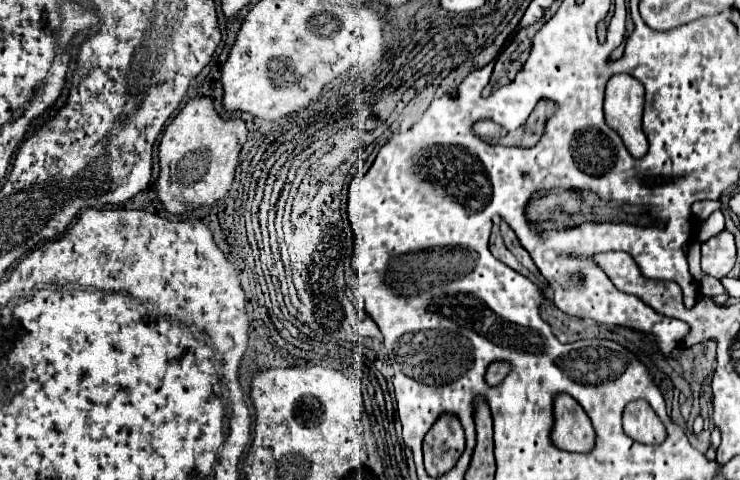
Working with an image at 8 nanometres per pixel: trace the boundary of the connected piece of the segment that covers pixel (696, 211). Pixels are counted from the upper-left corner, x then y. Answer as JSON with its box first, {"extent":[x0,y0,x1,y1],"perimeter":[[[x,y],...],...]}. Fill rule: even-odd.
{"extent":[692,200,720,221],"perimeter":[[[702,200],[695,202],[692,207],[692,214],[698,219],[704,221],[710,214],[716,211],[716,204],[720,202],[719,200]]]}

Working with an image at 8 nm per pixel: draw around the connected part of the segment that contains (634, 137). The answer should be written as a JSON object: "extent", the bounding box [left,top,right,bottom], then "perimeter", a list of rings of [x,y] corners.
{"extent":[605,74,647,158],"perimeter":[[[615,74],[607,82],[605,92],[605,120],[609,128],[621,134],[627,150],[641,158],[647,152],[647,140],[643,140],[641,126],[643,114],[643,86],[625,74]]]}

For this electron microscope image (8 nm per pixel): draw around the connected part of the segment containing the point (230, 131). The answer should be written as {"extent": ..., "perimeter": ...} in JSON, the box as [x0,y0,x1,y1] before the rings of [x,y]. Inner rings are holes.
{"extent":[155,96,247,214],"perimeter":[[[197,96],[165,128],[159,142],[159,178],[155,182],[157,200],[171,214],[191,214],[197,208],[213,206],[221,200],[233,184],[235,166],[241,146],[247,140],[247,126],[243,120],[223,120],[213,110],[211,98]]]}

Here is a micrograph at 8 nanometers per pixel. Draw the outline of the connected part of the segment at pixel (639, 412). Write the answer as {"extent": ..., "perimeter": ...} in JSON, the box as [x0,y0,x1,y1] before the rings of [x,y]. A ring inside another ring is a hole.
{"extent":[623,400,667,444],"perimeter":[[[645,400],[631,402],[623,412],[625,432],[643,444],[659,444],[667,438],[663,422]]]}

